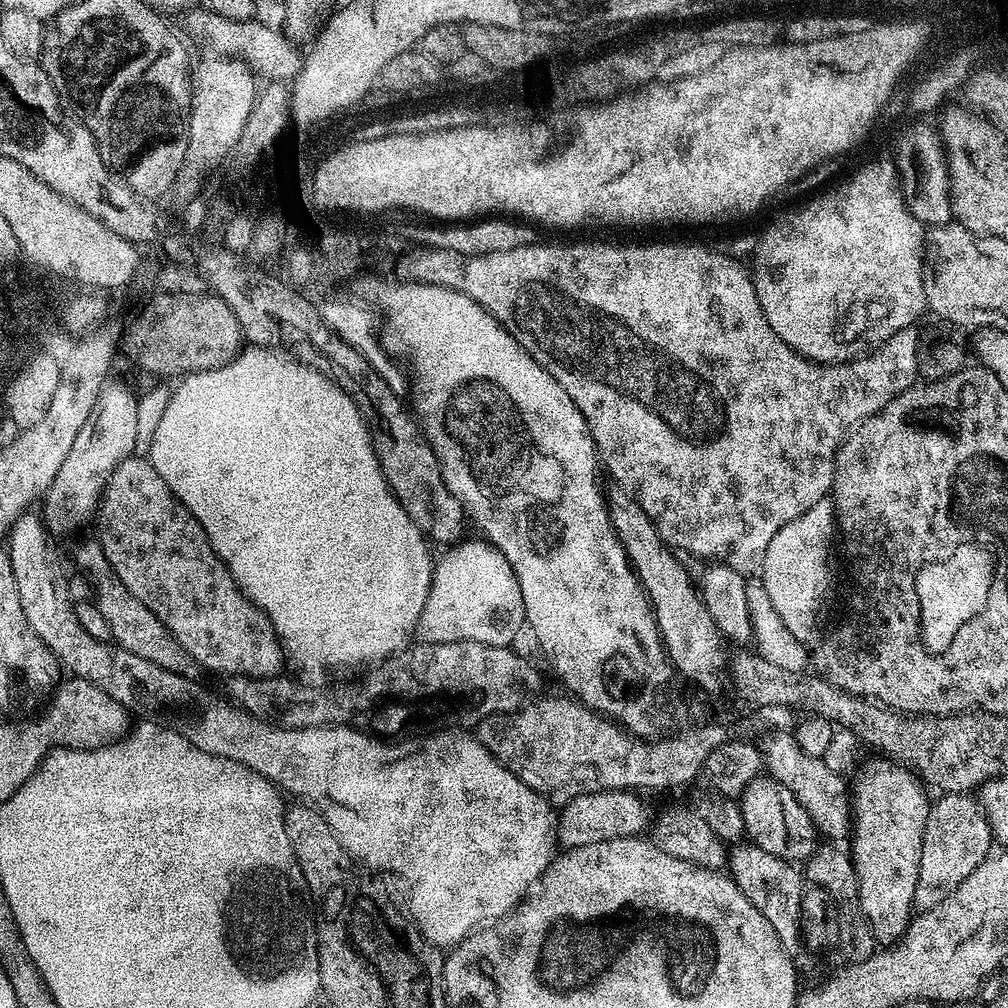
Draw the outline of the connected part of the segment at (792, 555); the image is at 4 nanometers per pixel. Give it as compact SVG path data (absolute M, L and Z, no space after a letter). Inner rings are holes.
M831 499L819 500L806 514L786 522L766 549L762 569L762 583L769 595L770 603L778 612L786 628L800 641L807 641L816 615L820 612L820 599L828 588L828 547L834 544L836 517Z

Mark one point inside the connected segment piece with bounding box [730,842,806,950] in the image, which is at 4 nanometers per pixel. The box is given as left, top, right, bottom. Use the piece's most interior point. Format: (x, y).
(774, 888)

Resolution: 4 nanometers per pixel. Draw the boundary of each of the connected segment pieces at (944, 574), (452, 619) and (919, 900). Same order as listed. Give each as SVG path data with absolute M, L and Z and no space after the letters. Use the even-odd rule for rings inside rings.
M965 548L953 556L948 563L921 571L919 591L923 607L923 637L932 648L942 649L952 638L953 632L968 616L972 616L984 603L984 589L988 588L989 562L984 552L977 548Z
M461 539L447 549L449 552L441 560L439 557L435 561L426 606L412 631L415 643L469 640L495 648L507 648L519 634L520 627L525 627L522 590L510 562L487 539L479 539Z
M949 792L939 797L941 800L931 805L926 818L926 830L922 834L922 854L918 866L918 886L914 886L913 909L917 913L930 910L942 902L978 866L994 848L992 831L979 810L979 805L966 794Z

